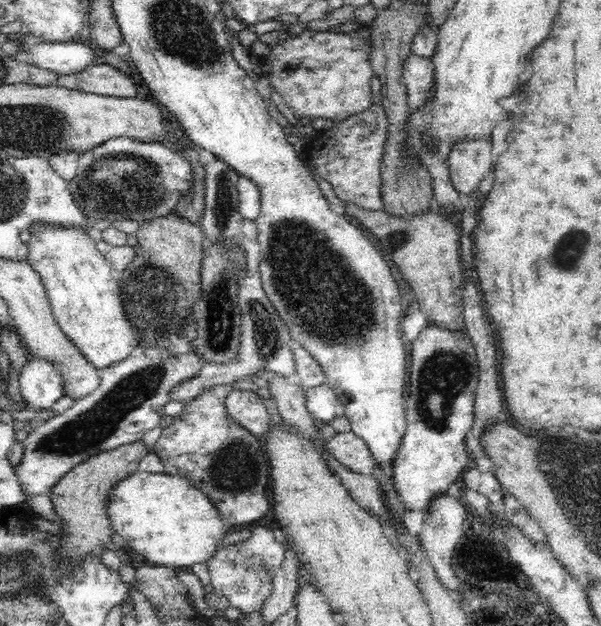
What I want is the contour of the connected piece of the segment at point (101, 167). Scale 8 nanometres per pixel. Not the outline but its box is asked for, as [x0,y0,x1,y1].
[68,137,193,222]

